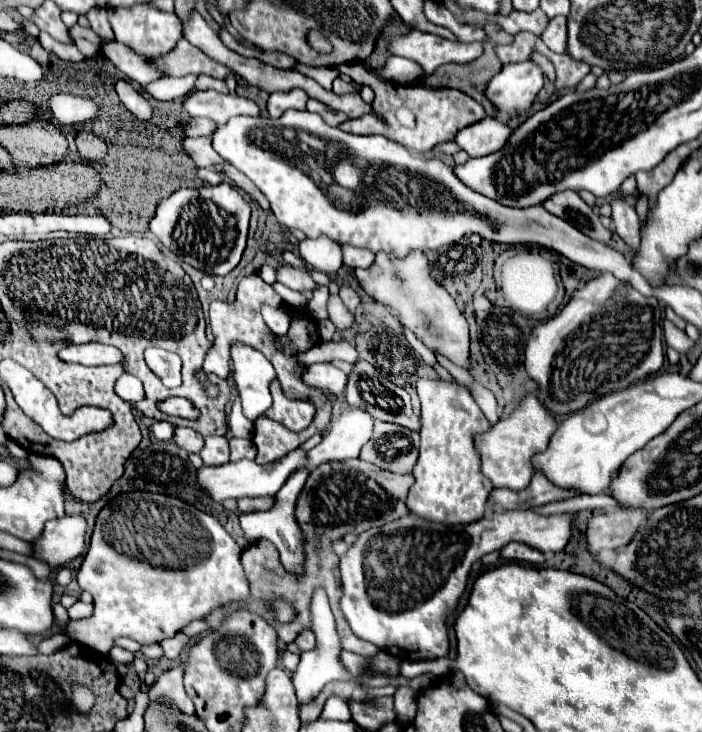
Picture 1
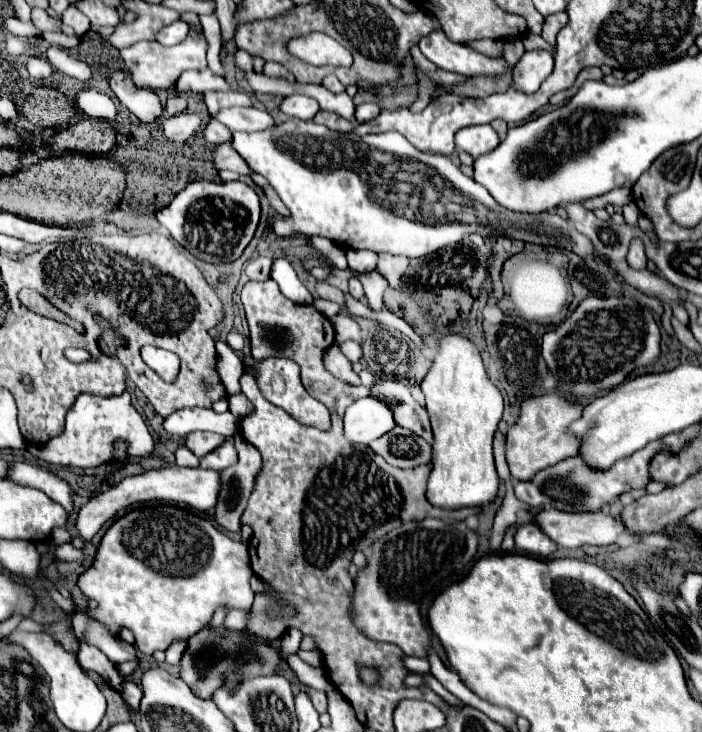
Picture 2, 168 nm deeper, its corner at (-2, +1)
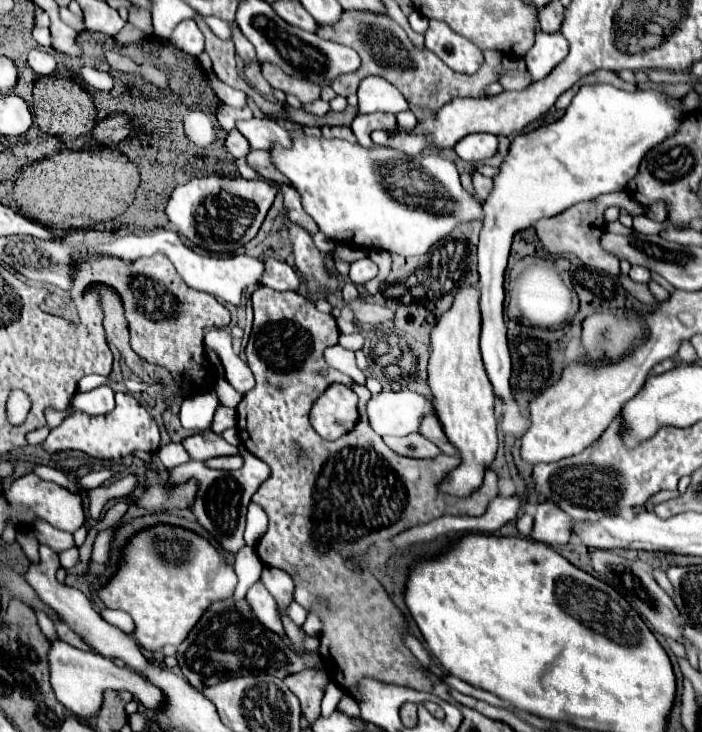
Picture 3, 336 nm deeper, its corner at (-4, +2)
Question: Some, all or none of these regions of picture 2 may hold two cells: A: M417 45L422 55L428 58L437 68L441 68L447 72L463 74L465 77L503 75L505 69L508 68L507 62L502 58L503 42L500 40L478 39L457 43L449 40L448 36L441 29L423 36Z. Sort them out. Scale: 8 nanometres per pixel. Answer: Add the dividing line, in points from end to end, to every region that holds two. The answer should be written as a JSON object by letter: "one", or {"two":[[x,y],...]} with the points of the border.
{"A":{"two":[[462,44],[466,44],[489,56],[501,56]]}}

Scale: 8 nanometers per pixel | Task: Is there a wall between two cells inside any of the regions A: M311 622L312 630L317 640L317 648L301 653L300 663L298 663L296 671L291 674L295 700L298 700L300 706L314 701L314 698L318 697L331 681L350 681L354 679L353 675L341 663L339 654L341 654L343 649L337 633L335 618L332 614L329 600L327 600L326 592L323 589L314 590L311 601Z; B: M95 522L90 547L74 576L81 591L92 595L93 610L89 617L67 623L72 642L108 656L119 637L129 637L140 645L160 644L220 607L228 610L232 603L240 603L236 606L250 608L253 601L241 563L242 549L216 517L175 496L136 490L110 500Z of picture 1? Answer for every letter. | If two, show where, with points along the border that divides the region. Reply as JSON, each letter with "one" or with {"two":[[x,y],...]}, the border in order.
{"A":"one","B":"one"}

